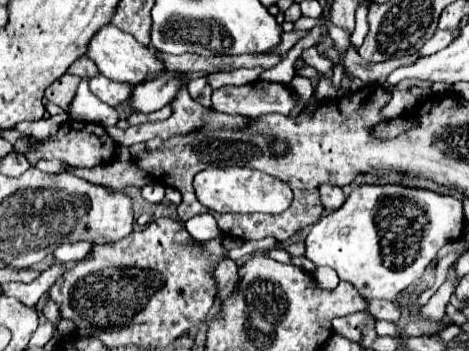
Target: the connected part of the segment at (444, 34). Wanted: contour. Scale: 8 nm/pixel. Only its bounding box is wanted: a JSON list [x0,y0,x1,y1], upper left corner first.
[417,29,453,57]

